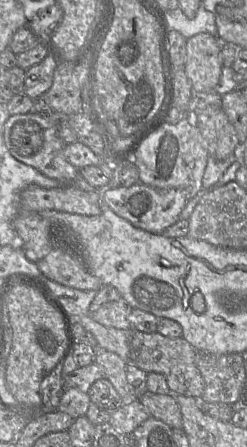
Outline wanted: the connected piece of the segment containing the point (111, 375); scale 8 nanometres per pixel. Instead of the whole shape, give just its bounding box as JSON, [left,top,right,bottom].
[94,346,138,404]

